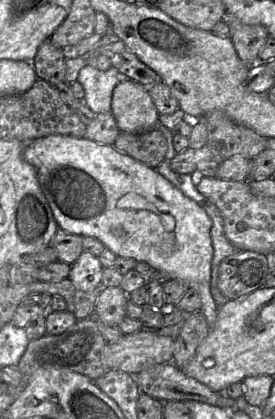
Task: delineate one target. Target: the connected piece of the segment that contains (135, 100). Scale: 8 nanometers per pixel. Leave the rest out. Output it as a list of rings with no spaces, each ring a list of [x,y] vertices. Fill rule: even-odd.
[[[127,79],[119,82],[112,93],[111,114],[121,132],[143,133],[158,128],[157,111],[148,90]]]

